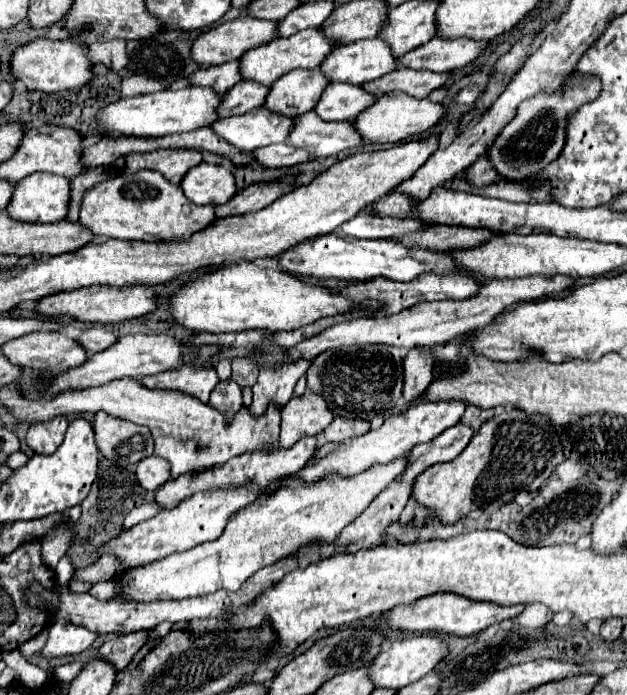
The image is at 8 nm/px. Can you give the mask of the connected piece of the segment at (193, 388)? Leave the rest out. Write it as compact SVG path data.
M178 368L172 372L162 372L156 376L146 376L140 380L146 388L152 390L176 390L188 396L194 396L202 402L208 402L212 388L218 384L214 368Z

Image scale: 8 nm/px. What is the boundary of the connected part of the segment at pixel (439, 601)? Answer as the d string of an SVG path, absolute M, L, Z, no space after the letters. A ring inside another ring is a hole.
M436 592L436 596L424 596L424 598L416 600L416 604L408 604L408 606L390 610L388 614L384 614L384 620L388 620L392 626L396 626L400 630L438 632L438 634L452 634L452 636L474 636L492 624L518 616L522 610L524 610L524 604L500 606L500 604L488 604L488 602L480 602L480 600L466 600L464 596L452 596L452 592Z

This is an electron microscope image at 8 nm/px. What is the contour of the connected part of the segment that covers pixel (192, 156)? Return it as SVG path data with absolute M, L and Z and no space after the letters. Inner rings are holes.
M154 150L148 154L128 154L124 158L124 168L128 172L138 172L144 168L158 170L168 182L180 184L184 174L200 162L200 150Z

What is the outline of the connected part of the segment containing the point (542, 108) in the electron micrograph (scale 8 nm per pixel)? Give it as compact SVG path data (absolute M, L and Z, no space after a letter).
M570 72L566 76L566 82L558 90L550 94L540 92L524 100L516 108L516 116L502 128L492 148L488 148L486 152L498 176L510 182L524 182L524 180L536 178L548 164L552 164L552 160L556 160L556 156L560 156L566 144L568 116L574 114L582 104L596 100L596 94L600 94L600 90L602 90L602 82L598 76Z

